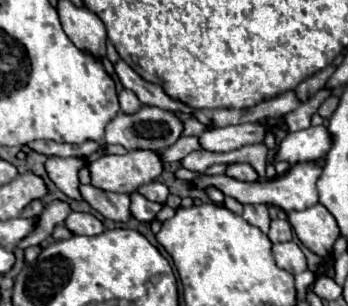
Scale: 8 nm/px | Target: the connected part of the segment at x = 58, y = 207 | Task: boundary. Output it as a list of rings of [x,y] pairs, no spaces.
[[[52,201],[50,205],[44,207],[42,215],[40,215],[40,223],[36,225],[36,231],[32,231],[32,235],[28,235],[28,239],[22,239],[20,247],[26,249],[30,245],[40,245],[46,237],[52,235],[52,229],[60,223],[64,223],[64,219],[68,217],[70,207],[62,201]]]

